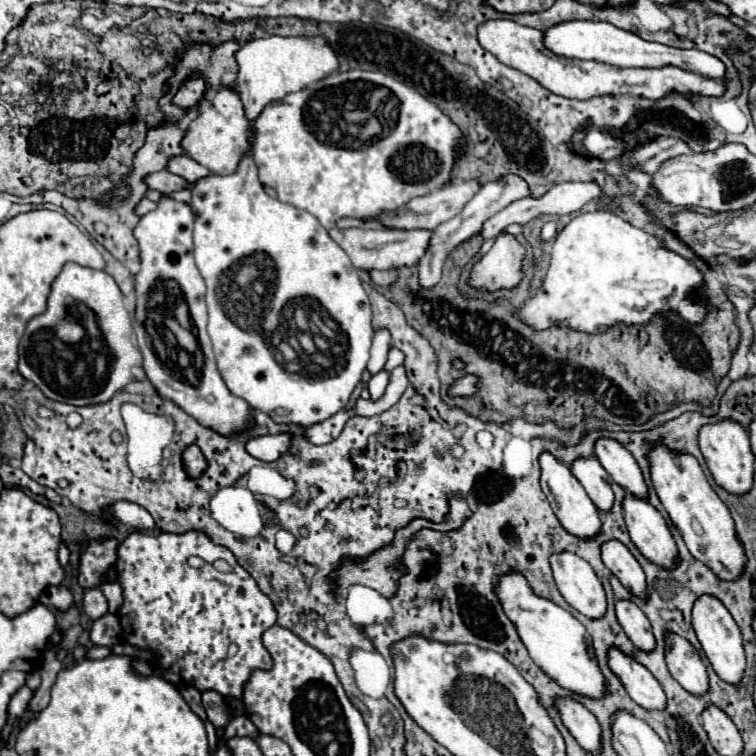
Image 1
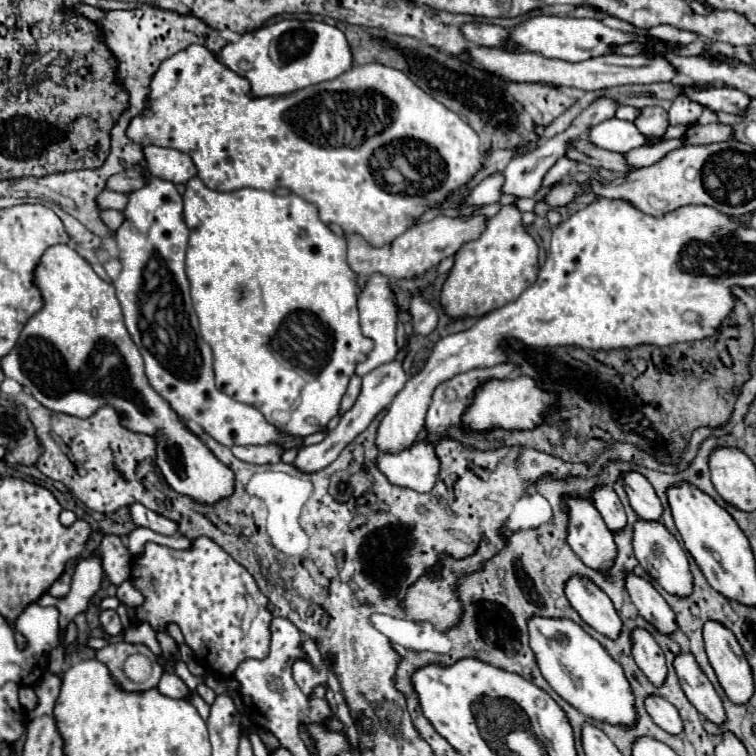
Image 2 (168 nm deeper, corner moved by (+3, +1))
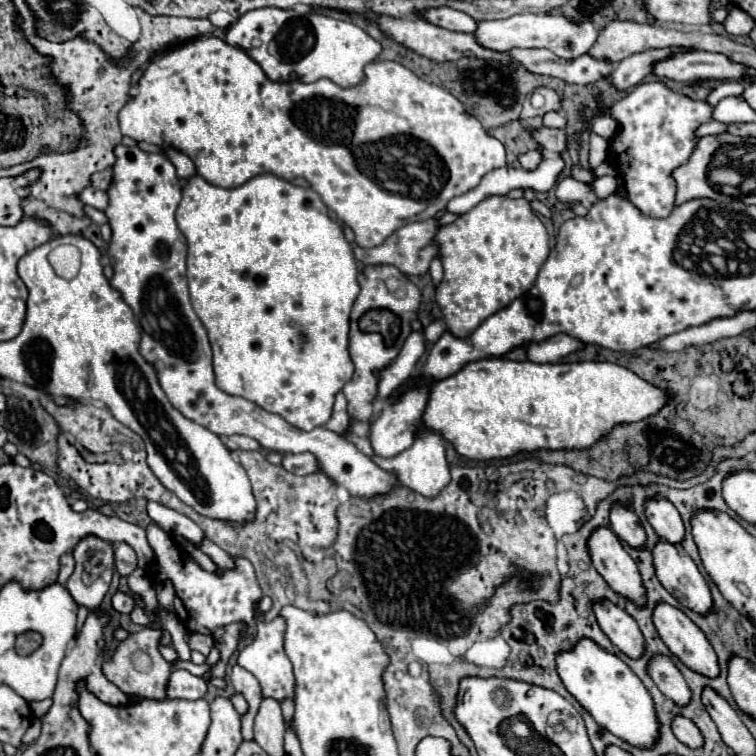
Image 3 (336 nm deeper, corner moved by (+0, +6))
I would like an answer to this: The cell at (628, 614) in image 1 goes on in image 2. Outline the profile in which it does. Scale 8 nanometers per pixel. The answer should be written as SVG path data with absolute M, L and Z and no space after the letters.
M633 629L631 633L631 643L633 643L633 659L639 665L639 669L649 677L653 685L661 685L663 679L667 677L667 667L665 667L665 655L653 635L647 629Z

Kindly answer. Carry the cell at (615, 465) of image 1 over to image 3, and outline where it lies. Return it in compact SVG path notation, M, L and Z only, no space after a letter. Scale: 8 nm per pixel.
M662 498L656 502L646 502L646 518L662 540L670 544L684 542L684 522L680 518L680 512L668 500Z

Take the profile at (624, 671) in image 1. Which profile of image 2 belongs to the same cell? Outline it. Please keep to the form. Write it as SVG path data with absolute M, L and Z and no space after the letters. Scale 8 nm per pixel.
M647 695L645 697L645 709L655 725L665 729L671 735L679 735L683 731L683 721L679 719L677 709L659 695Z

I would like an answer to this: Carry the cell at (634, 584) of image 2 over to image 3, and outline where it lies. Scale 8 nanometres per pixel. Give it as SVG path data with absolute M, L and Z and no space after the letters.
M658 604L656 610L654 610L654 624L656 624L656 630L658 630L660 638L664 640L664 644L670 648L670 652L676 658L680 658L680 662L684 666L688 666L690 670L694 670L702 676L708 676L708 678L716 678L720 674L718 658L716 658L716 652L712 648L712 644L702 634L702 630L698 630L698 626L682 610L678 610L670 604Z

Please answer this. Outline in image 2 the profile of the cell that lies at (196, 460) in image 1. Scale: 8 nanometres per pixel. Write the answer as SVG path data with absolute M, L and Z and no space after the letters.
M55 245L43 253L43 263L39 263L39 271L35 271L35 285L41 289L45 303L41 311L37 311L25 323L13 351L1 359L5 377L19 381L25 391L29 391L43 407L51 411L67 413L73 417L91 417L103 405L115 407L119 413L125 413L123 423L127 423L127 429L155 435L157 465L163 471L169 487L181 495L191 495L201 503L217 503L219 499L229 497L233 493L231 469L219 463L215 455L211 455L199 437L195 437L185 427L171 405L149 385L143 371L143 357L127 333L121 303L115 295L113 283L103 281L73 247Z

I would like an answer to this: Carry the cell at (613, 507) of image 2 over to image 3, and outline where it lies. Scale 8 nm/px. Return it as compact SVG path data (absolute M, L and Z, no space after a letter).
M620 504L612 506L610 512L610 526L614 530L614 534L624 540L628 546L636 548L636 550L644 550L646 548L646 532L638 520L638 516L632 510L626 510Z

